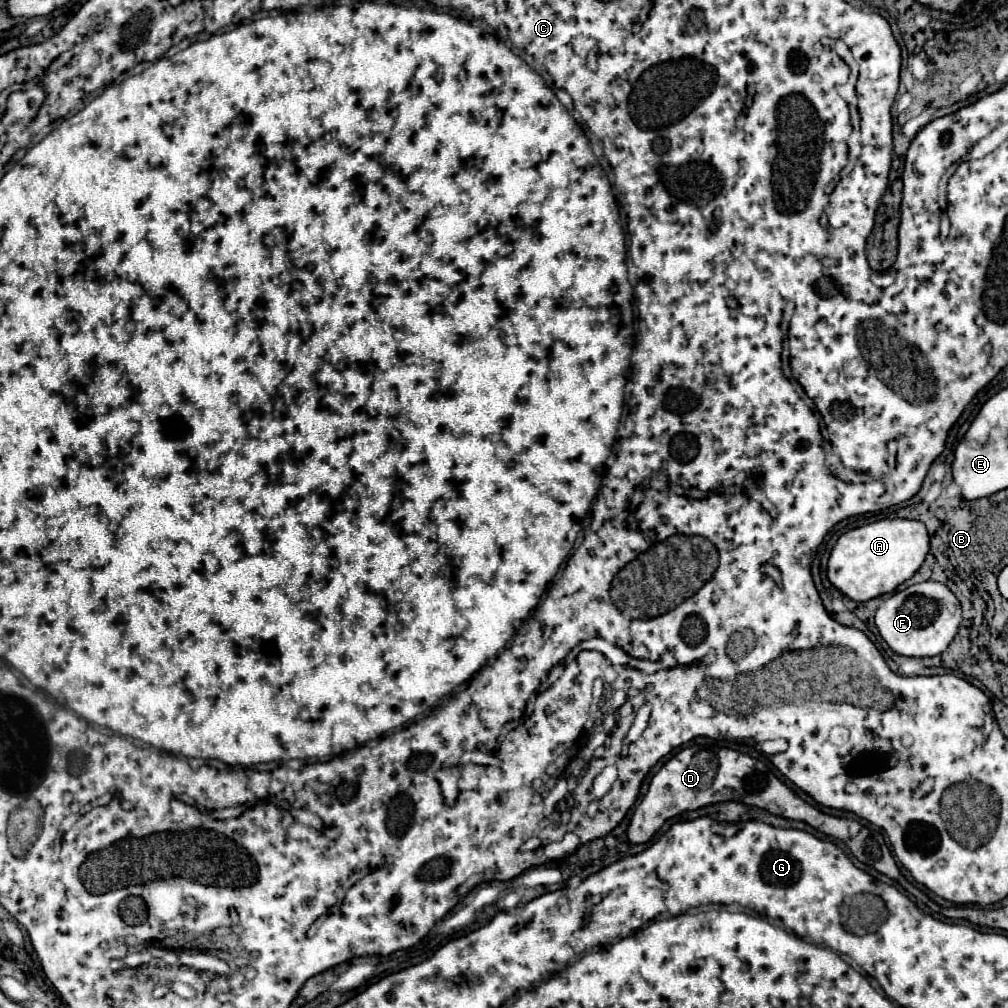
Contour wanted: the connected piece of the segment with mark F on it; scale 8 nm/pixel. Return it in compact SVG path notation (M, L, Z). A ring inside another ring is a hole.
M936 581L916 583L912 587L896 591L876 609L876 627L882 639L894 653L906 657L940 655L958 633L960 621L962 611L958 599L946 585Z

